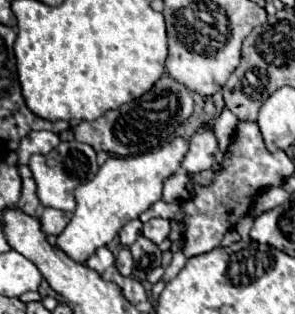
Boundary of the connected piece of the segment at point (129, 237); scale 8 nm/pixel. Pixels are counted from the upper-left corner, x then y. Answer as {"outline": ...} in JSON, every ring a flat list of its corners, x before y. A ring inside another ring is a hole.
{"outline":[[133,219,129,223,125,223,125,227,121,229,119,233,119,239,121,239,121,245,133,245,137,241,137,237,141,235,141,229,143,229,143,223,139,219]]}

